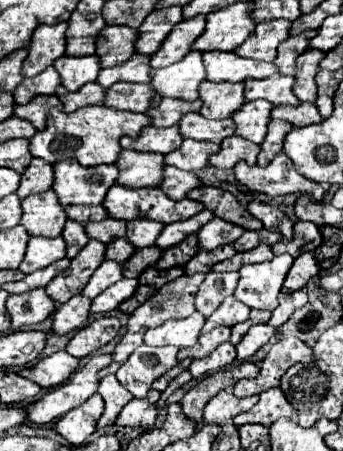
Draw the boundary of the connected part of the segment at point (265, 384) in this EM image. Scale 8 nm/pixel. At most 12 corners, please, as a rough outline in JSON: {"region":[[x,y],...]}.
{"region":[[299,338],[271,346],[259,376],[239,380],[237,398],[279,386],[287,368],[313,362],[311,348]]}

